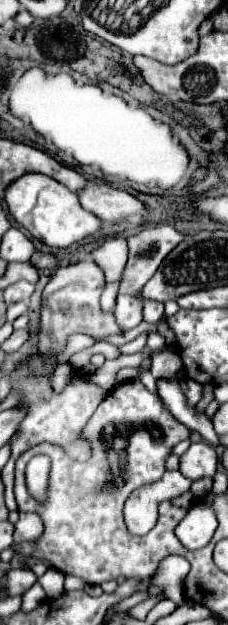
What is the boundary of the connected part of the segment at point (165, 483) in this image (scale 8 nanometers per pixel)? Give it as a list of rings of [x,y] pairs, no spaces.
[[[166,471],[160,481],[144,485],[132,493],[124,505],[124,523],[132,535],[146,535],[158,517],[158,505],[190,491],[192,479],[180,471]]]

